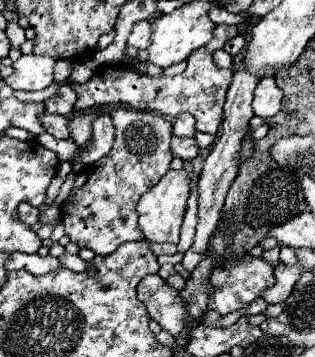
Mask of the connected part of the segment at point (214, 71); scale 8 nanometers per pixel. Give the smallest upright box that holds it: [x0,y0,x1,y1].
[72,26,238,134]

